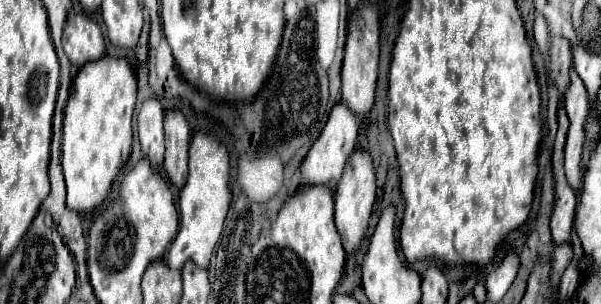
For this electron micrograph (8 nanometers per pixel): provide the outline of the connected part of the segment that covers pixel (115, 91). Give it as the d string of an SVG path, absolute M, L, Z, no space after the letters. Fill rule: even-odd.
M102 56L98 60L86 62L72 82L68 104L64 110L62 128L62 168L66 178L66 206L78 212L92 212L108 194L108 188L120 166L128 160L132 152L132 114L136 104L136 74L126 58Z

